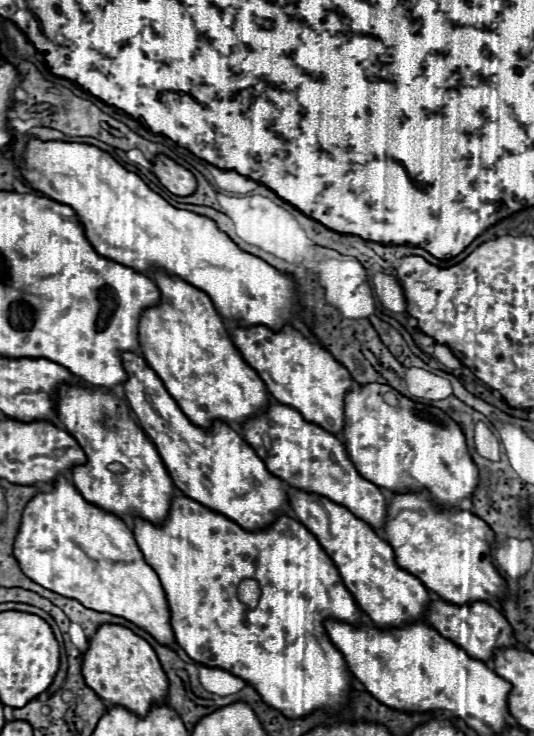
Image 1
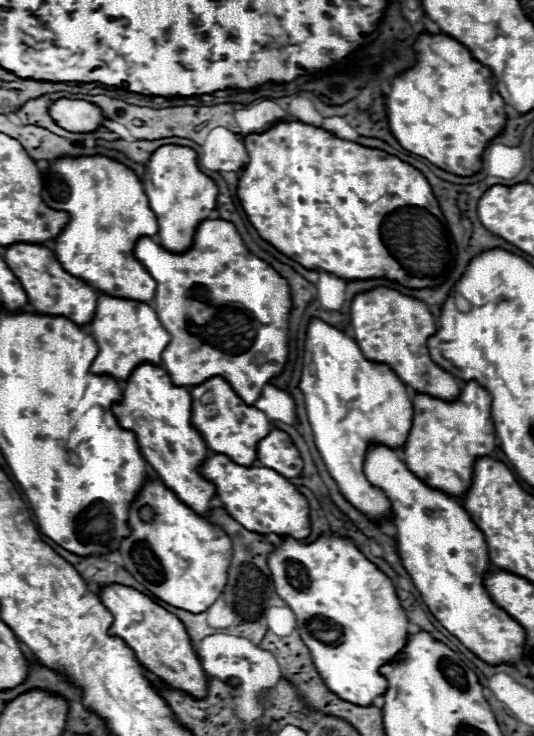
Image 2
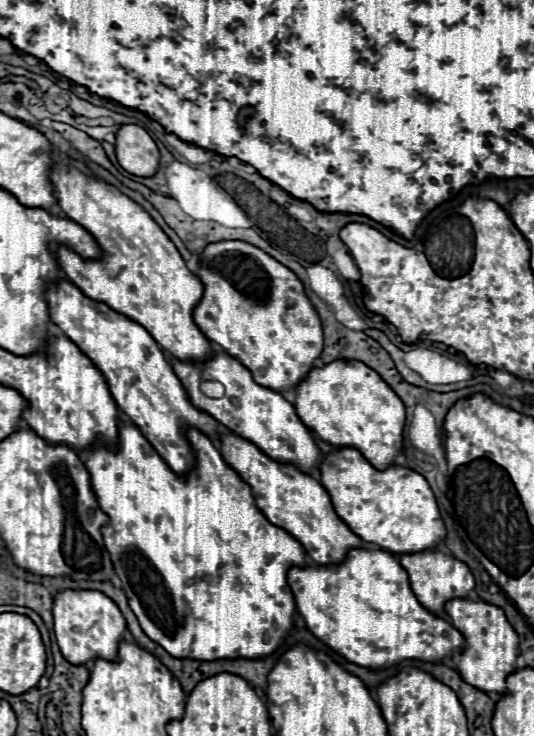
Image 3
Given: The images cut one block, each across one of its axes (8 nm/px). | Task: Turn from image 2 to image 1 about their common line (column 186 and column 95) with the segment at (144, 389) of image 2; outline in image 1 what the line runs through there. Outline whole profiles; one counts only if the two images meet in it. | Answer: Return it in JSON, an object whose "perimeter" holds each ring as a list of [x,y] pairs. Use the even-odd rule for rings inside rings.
{"perimeter":[[[62,386],[56,404],[60,422],[78,440],[88,458],[84,466],[72,468],[72,480],[80,494],[90,504],[108,514],[116,514],[118,518],[144,518],[156,526],[164,524],[170,514],[172,498],[176,496],[176,486],[172,484],[154,444],[130,418],[126,402],[116,398],[112,392]],[[112,464],[122,464],[124,470],[114,474],[110,470]]]}

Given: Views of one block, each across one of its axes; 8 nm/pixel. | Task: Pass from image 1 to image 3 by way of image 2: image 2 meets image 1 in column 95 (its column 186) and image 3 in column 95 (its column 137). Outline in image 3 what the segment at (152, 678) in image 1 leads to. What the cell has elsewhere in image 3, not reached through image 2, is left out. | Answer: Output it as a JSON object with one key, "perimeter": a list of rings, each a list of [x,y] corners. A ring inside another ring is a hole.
{"perimeter":[[[60,590],[54,596],[52,616],[58,646],[70,664],[84,664],[96,658],[116,660],[118,642],[124,636],[126,620],[106,594],[98,590]]]}

